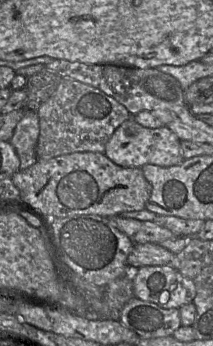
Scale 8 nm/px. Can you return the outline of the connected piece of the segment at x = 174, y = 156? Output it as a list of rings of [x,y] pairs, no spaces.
[[[131,118],[120,125],[108,141],[105,154],[114,163],[126,168],[141,168],[144,165],[171,167],[180,165],[182,155],[180,139],[168,127],[146,128]]]

